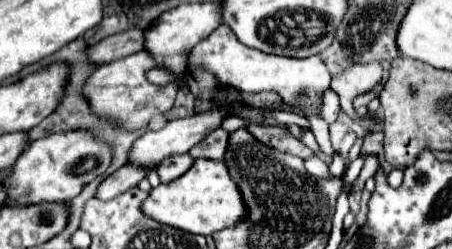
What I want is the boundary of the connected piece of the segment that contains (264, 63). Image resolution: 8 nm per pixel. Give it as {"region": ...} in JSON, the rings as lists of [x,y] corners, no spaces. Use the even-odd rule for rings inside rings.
{"region":[[[221,24],[209,38],[199,42],[191,56],[187,56],[187,66],[191,68],[203,68],[215,76],[215,80],[223,86],[231,86],[241,92],[277,92],[285,102],[287,100],[299,100],[295,106],[303,112],[303,116],[309,120],[311,130],[321,146],[321,150],[329,156],[333,156],[333,148],[329,142],[329,124],[325,120],[319,120],[319,92],[327,92],[331,74],[325,68],[325,62],[319,56],[309,58],[287,58],[287,56],[273,56],[259,52],[255,48],[247,48],[241,44],[231,28]]]}

